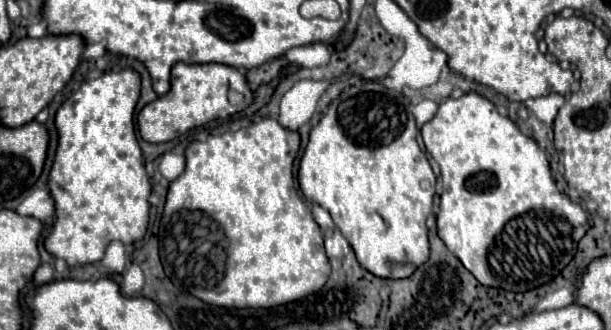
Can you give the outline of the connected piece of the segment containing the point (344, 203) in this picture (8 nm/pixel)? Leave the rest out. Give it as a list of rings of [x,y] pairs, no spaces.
[[[364,82],[344,90],[332,100],[322,120],[312,128],[310,142],[300,160],[298,182],[302,194],[306,200],[330,212],[334,224],[352,246],[360,266],[376,278],[408,278],[430,256],[426,218],[432,214],[436,176],[416,136],[418,128],[408,98],[380,82]]]

